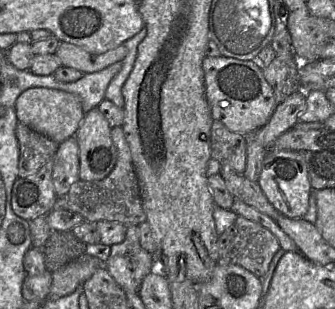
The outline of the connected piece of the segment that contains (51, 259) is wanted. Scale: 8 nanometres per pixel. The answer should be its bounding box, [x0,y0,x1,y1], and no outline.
[42,231,85,272]

